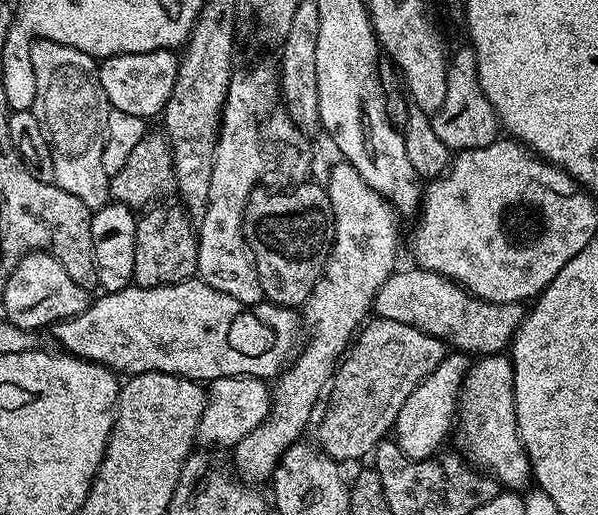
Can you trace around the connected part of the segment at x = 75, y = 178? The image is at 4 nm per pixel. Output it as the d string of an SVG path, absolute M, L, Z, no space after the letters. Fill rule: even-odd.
M35 39L31 42L35 72L35 101L31 112L37 115L41 131L53 155L54 184L77 195L89 210L108 204L111 178L101 167L105 132L105 98L99 82L96 58L56 41Z

